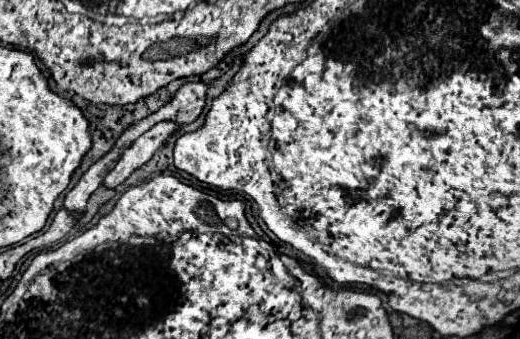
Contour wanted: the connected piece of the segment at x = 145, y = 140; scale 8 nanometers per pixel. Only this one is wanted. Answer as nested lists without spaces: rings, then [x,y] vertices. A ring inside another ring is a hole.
[[[161,121],[159,125],[153,125],[151,131],[143,133],[139,139],[135,139],[129,149],[123,151],[121,159],[117,161],[117,165],[109,171],[109,175],[105,177],[105,185],[107,187],[117,187],[119,183],[123,183],[135,169],[139,169],[141,165],[145,165],[153,153],[179,129],[179,125],[175,125],[173,121]]]

